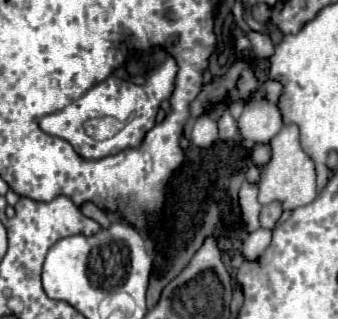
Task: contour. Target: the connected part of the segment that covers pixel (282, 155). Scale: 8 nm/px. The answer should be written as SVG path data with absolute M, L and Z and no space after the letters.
M295 124L283 126L281 132L271 140L271 160L261 172L259 192L261 192L259 194L261 204L279 202L283 210L293 210L293 208L305 206L317 198L315 166L313 166L313 160L301 148L299 130Z

